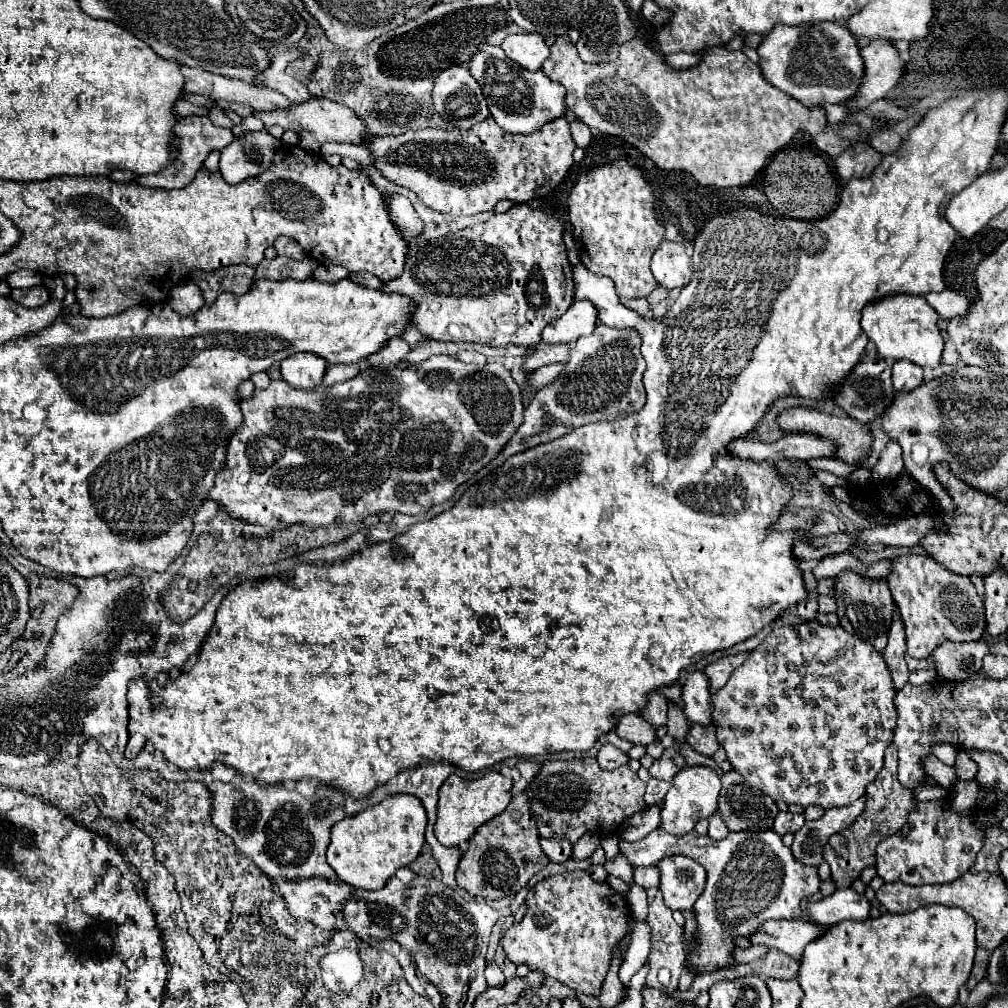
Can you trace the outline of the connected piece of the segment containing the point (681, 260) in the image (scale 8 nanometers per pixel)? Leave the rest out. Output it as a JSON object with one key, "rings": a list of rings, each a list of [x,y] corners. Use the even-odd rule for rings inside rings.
{"rings":[[[663,241],[651,259],[651,271],[665,289],[685,287],[691,281],[691,263],[681,241]]]}

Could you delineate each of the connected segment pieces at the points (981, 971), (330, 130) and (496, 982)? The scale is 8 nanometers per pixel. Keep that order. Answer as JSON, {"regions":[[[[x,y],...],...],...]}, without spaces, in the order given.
{"regions":[[[[977,949],[977,955],[975,955],[975,965],[973,965],[973,973],[971,973],[971,977],[969,977],[969,981],[967,981],[967,989],[971,991],[985,975],[987,975],[987,959],[989,959],[989,951],[987,949]]],[[[313,97],[303,103],[291,103],[287,109],[273,109],[273,111],[255,111],[253,113],[257,119],[265,123],[265,127],[271,125],[281,125],[283,129],[291,129],[299,135],[299,147],[305,149],[307,153],[319,153],[319,147],[327,141],[335,143],[363,143],[367,139],[365,135],[365,123],[345,105],[339,105],[335,101],[323,99],[323,97]]],[[[495,961],[487,963],[487,967],[485,967],[485,979],[487,979],[489,987],[499,987],[499,985],[505,983],[505,977],[503,977],[503,973],[501,973],[501,969],[499,969],[499,965]]]]}

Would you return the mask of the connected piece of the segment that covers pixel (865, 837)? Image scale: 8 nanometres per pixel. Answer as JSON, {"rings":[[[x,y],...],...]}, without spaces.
{"rings":[[[891,747],[885,755],[883,771],[879,771],[875,781],[867,789],[867,805],[863,815],[851,827],[831,835],[823,847],[823,859],[831,865],[831,877],[839,889],[849,887],[851,881],[857,879],[865,867],[875,865],[875,849],[879,841],[891,837],[915,809],[917,801],[913,793],[907,791],[901,783],[897,783],[897,751],[895,747]]]}

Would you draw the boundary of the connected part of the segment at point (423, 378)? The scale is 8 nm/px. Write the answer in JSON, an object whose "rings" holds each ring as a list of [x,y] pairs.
{"rings":[[[433,355],[425,363],[411,367],[411,369],[377,369],[369,367],[367,371],[361,371],[357,377],[337,383],[325,389],[311,389],[311,391],[299,391],[289,387],[285,381],[271,381],[271,387],[267,391],[257,391],[251,399],[241,401],[241,413],[243,413],[243,425],[235,435],[231,437],[231,443],[227,447],[227,467],[221,471],[215,479],[215,487],[211,489],[211,499],[215,499],[231,517],[247,519],[271,529],[281,529],[281,523],[307,523],[307,525],[327,525],[333,521],[361,521],[371,513],[405,513],[405,515],[419,515],[429,511],[433,505],[443,503],[451,499],[459,485],[463,485],[471,475],[487,467],[501,449],[509,443],[517,427],[523,423],[523,393],[521,387],[513,381],[509,369],[505,369],[501,363],[487,363],[483,367],[473,363],[463,363],[453,355]]]}

